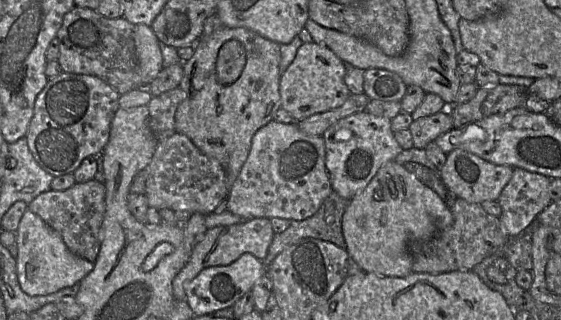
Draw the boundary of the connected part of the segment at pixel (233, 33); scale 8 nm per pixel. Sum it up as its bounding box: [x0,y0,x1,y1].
[175,25,281,188]

